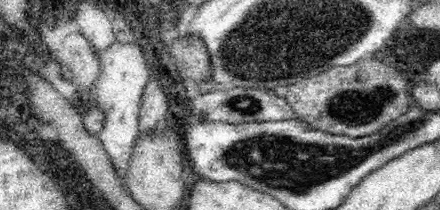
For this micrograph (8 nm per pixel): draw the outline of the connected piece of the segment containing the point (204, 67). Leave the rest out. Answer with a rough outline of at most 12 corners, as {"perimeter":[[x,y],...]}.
{"perimeter":[[178,37],[170,47],[196,83],[208,79],[212,63],[204,39],[190,45]]}

